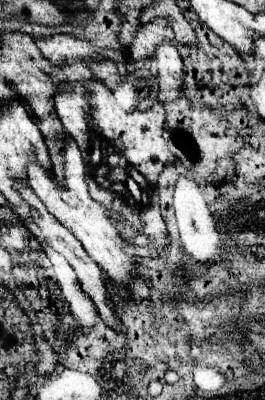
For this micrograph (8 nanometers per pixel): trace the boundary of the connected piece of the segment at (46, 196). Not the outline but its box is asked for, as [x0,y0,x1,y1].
[26,132,136,282]

